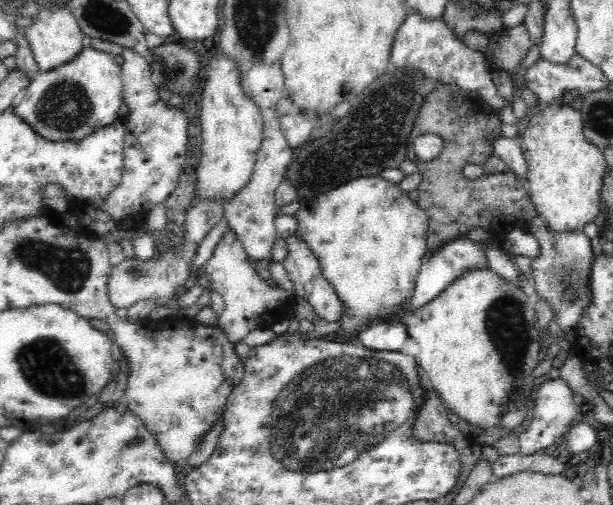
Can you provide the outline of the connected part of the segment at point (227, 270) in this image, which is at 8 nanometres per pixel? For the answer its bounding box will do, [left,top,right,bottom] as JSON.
[202,223,296,345]

